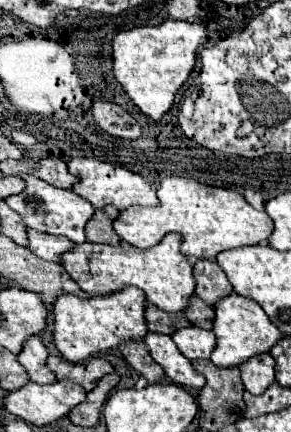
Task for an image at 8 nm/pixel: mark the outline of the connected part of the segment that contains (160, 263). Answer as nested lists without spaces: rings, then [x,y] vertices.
[[[167,234],[167,238],[151,250],[139,250],[125,242],[121,246],[85,242],[77,244],[77,248],[63,258],[63,266],[89,296],[107,296],[123,290],[125,286],[137,286],[147,294],[149,304],[165,312],[183,312],[189,306],[189,298],[193,296],[197,282],[193,278],[193,264],[179,250],[181,242],[181,234]]]

